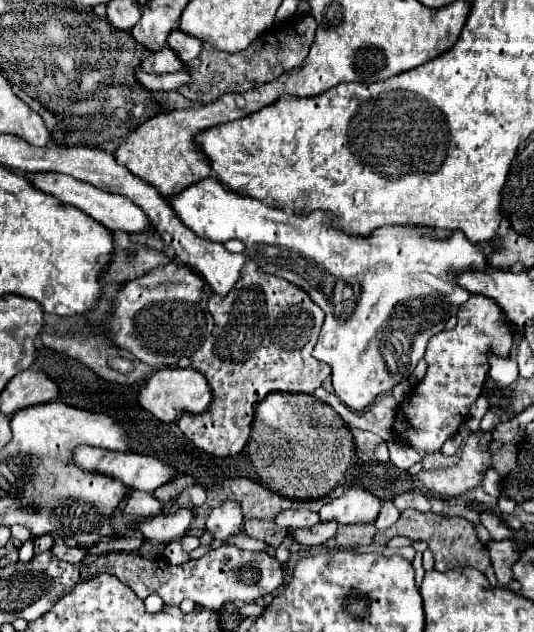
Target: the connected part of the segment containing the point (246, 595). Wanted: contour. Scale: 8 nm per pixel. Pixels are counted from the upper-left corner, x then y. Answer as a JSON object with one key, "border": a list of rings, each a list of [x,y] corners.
{"border":[[[221,547],[213,549],[201,559],[189,561],[179,567],[171,567],[171,571],[161,569],[161,561],[143,559],[139,555],[129,555],[129,571],[123,579],[129,589],[135,591],[139,599],[157,593],[167,605],[179,605],[183,599],[191,599],[201,607],[219,609],[223,603],[229,601],[245,601],[251,603],[257,597],[265,597],[281,587],[283,583],[283,569],[275,557],[269,557],[263,551],[241,551],[237,547]]]}

